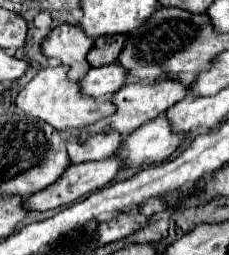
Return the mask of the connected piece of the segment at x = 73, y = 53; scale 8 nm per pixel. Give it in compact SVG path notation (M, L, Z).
M57 25L41 43L41 53L45 57L57 57L63 65L69 67L67 77L71 81L81 81L81 77L85 77L89 71L85 53L89 53L91 43L93 39L85 37L81 29L73 25Z

